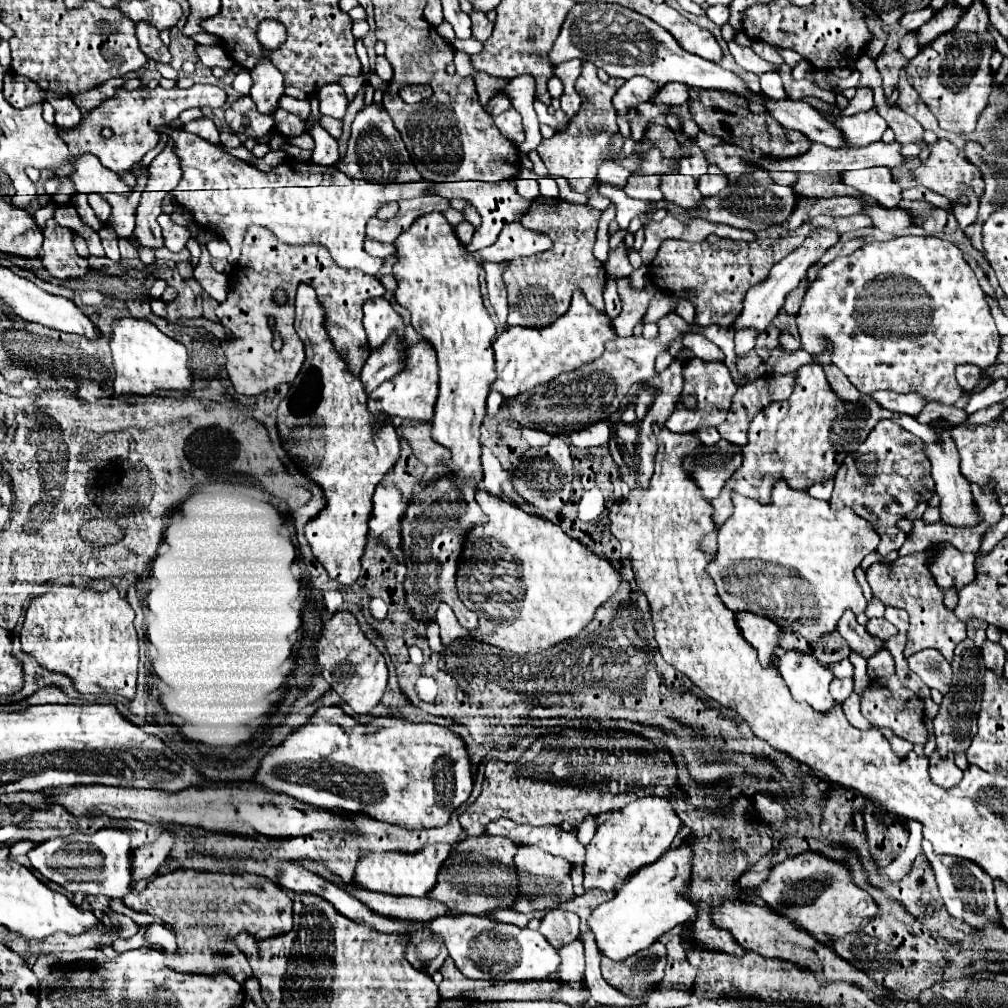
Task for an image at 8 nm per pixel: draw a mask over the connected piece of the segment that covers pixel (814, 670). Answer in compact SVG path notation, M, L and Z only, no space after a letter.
M785 651L777 659L777 665L795 701L805 701L817 713L827 713L835 707L835 699L829 693L833 673L827 671L815 655Z

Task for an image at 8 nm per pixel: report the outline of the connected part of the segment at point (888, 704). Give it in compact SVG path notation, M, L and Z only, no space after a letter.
M871 681L871 685L865 689L863 697L861 697L861 713L877 727L887 727L891 729L897 737L907 739L911 743L921 743L925 745L929 741L929 733L925 727L925 703L919 695L915 695L913 691L905 689L905 687L891 687L887 681L883 681L883 685L891 691L877 691L877 681Z

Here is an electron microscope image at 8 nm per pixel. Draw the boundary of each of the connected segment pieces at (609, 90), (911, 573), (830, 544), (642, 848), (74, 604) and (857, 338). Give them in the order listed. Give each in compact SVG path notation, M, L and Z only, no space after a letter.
M589 61L581 63L581 75L577 77L577 91L581 95L581 111L571 119L569 129L565 133L555 133L550 139L543 139L537 147L537 153L545 167L549 169L551 177L597 177L597 169L601 165L601 151L607 149L611 137L617 133L617 111L611 103L615 91L623 85L623 79L609 79L603 83L597 77L597 67Z
M913 553L907 557L899 557L891 567L875 563L867 571L867 581L871 585L873 595L883 601L883 605L899 607L909 613L909 629L907 629L907 645L903 655L911 657L921 649L933 647L937 649L949 663L953 661L953 649L957 643L961 643L967 633L965 633L965 623L955 617L951 609L943 605L943 591L937 587L933 581L931 573L923 565L925 553Z
M785 481L775 483L771 505L761 505L737 493L733 493L733 505L733 517L729 517L719 531L719 579L715 579L717 595L731 611L765 615L811 643L833 633L845 609L853 609L857 615L865 611L867 599L861 597L861 587L853 571L861 565L865 555L877 547L879 535L869 521L855 515L851 509L835 511L827 501L819 501L807 491L791 489Z
M641 797L619 811L609 811L601 815L597 819L597 831L589 843L585 857L583 889L617 889L633 871L657 861L661 853L665 853L665 849L673 845L679 827L681 821L675 815L671 801L667 797Z
M73 585L55 587L47 595L33 599L28 607L21 627L21 649L23 653L35 657L43 669L67 675L79 693L89 693L89 683L95 683L107 693L117 693L131 701L137 687L139 663L139 647L133 617L133 609L129 607L125 595L121 595L115 587L107 593L95 593Z
M913 235L897 237L897 239L891 239L887 243L865 243L855 253L851 253L847 257L839 257L839 259L827 263L825 267L821 267L815 281L809 285L809 291L807 291L807 295L801 303L799 313L797 313L797 329L799 329L803 349L811 355L821 355L823 351L827 351L827 345L831 345L831 349L833 349L831 351L831 363L837 365L861 393L869 395L869 393L881 391L881 389L883 391L895 391L895 393L919 393L925 399L925 403L937 401L941 405L953 405L963 393L963 389L959 387L959 383L955 379L955 367L969 363L969 365L987 369L991 363L997 361L999 343L1001 343L995 321L991 317L991 309L985 301L985 293L979 287L973 269L965 261L963 251L957 245L943 241L939 237L913 237Z

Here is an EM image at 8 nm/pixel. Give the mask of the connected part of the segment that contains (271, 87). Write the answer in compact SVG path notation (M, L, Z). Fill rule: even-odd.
M261 59L251 71L253 87L249 97L255 101L259 113L275 113L283 95L283 75L273 67L269 59Z

